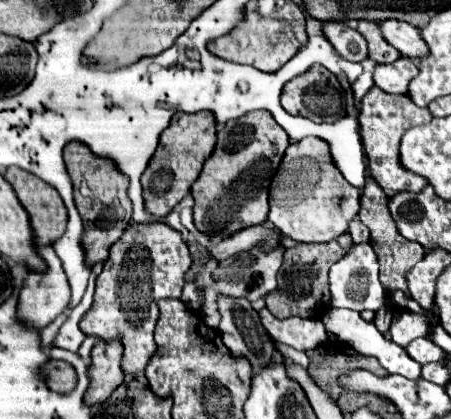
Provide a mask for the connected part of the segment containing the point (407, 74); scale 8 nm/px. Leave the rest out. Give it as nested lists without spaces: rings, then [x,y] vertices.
[[[400,58],[394,64],[378,64],[374,70],[374,84],[388,94],[406,94],[414,76],[418,76],[414,60]]]

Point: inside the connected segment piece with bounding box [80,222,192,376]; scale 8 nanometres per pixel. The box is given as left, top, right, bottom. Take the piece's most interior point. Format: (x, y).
(148, 263)

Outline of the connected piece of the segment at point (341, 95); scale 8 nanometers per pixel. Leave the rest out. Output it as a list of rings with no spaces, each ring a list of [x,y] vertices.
[[[314,64],[308,72],[304,72],[302,76],[296,76],[284,86],[282,106],[286,112],[294,116],[310,118],[312,122],[336,122],[346,116],[346,90],[330,70]]]

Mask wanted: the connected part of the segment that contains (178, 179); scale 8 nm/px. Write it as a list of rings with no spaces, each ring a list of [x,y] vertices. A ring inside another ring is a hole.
[[[176,112],[170,126],[162,132],[160,144],[150,158],[146,172],[142,174],[146,210],[156,216],[166,216],[188,192],[194,180],[202,172],[204,160],[210,156],[216,144],[216,120],[212,112]]]

